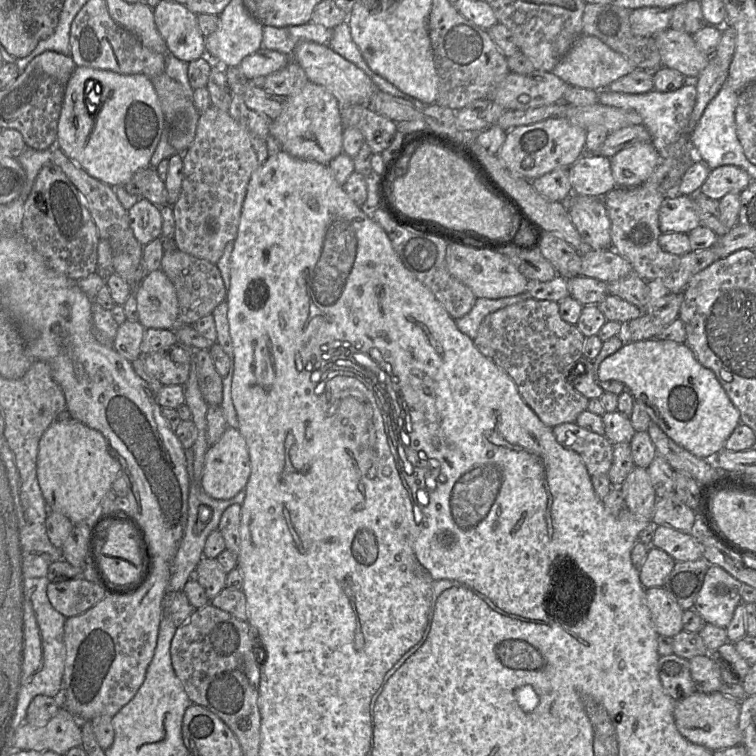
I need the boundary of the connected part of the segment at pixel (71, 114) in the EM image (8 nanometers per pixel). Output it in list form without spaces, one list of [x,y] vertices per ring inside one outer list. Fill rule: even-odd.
[[[77,66],[65,90],[55,146],[91,177],[117,187],[127,183],[136,172],[150,167],[164,128],[165,117],[149,77]],[[88,80],[96,82],[88,94],[95,106],[94,113],[85,104]]]

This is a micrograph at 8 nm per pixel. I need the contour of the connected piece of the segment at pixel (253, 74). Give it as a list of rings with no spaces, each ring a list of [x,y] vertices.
[[[260,48],[255,53],[246,56],[241,61],[239,69],[249,81],[258,81],[282,69],[290,61],[290,55],[275,50]]]

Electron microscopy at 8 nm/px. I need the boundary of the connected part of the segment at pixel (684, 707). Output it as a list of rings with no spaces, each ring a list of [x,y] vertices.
[[[696,692],[684,699],[677,700],[673,715],[675,725],[684,738],[712,752],[742,743],[742,732],[739,727],[740,701],[719,692],[709,694]]]

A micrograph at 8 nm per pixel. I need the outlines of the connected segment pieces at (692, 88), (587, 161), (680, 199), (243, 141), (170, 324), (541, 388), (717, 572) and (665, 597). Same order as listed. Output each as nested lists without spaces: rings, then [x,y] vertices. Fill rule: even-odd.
[[[686,78],[686,83],[679,89],[670,92],[651,90],[639,94],[613,92],[608,89],[599,91],[599,103],[623,109],[633,109],[642,118],[642,125],[648,130],[651,142],[661,159],[670,157],[669,146],[675,143],[689,122],[693,111],[697,90],[695,80]]]
[[[586,152],[568,168],[574,194],[603,197],[616,187],[610,158]]]
[[[668,194],[659,210],[659,228],[661,233],[683,232],[701,225],[696,205],[691,196]]]
[[[213,105],[199,117],[192,145],[183,153],[183,180],[179,198],[172,205],[175,220],[173,241],[177,249],[200,259],[217,264],[228,242],[237,237],[238,226],[248,183],[253,173],[268,158],[266,140],[250,133],[233,119],[229,112]]]
[[[161,269],[145,274],[134,296],[139,322],[145,329],[175,329],[180,324],[175,288]]]
[[[529,298],[488,314],[479,326],[474,344],[511,376],[524,401],[545,425],[553,428],[562,423],[575,423],[579,414],[587,410],[589,399],[568,381],[569,371],[583,356],[585,339],[576,325],[561,318],[558,302]]]
[[[711,565],[708,569],[701,590],[699,591],[694,606],[692,607],[708,624],[727,628],[736,607],[742,602],[740,582],[722,567]]]
[[[664,587],[646,589],[646,600],[658,635],[674,637],[682,631],[684,610]]]

